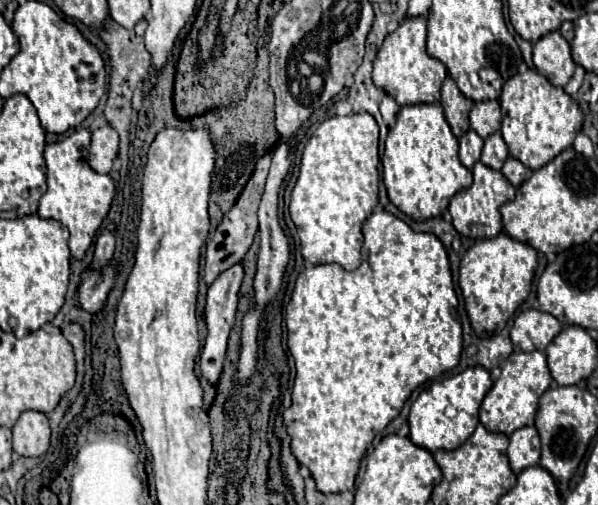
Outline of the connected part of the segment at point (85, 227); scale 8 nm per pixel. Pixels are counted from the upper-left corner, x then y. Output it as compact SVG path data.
M78 129L64 141L48 145L44 151L46 167L48 167L48 191L40 197L38 215L42 219L56 219L70 231L70 251L72 259L84 259L86 251L94 243L94 235L100 229L102 221L108 215L112 197L114 197L114 181L110 175L100 175L92 171L88 165L88 149L90 149L90 129Z

